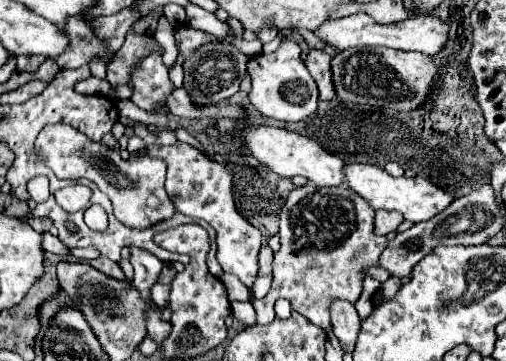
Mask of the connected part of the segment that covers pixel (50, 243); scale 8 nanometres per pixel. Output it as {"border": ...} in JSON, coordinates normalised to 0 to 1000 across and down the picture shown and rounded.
{"border":[[[85,645],[81,657],[85,657],[85,690],[89,690],[93,701],[117,706],[117,712],[136,706],[136,684],[132,684],[132,679],[125,679],[125,673],[121,673],[113,657],[105,657],[101,645]]]}

